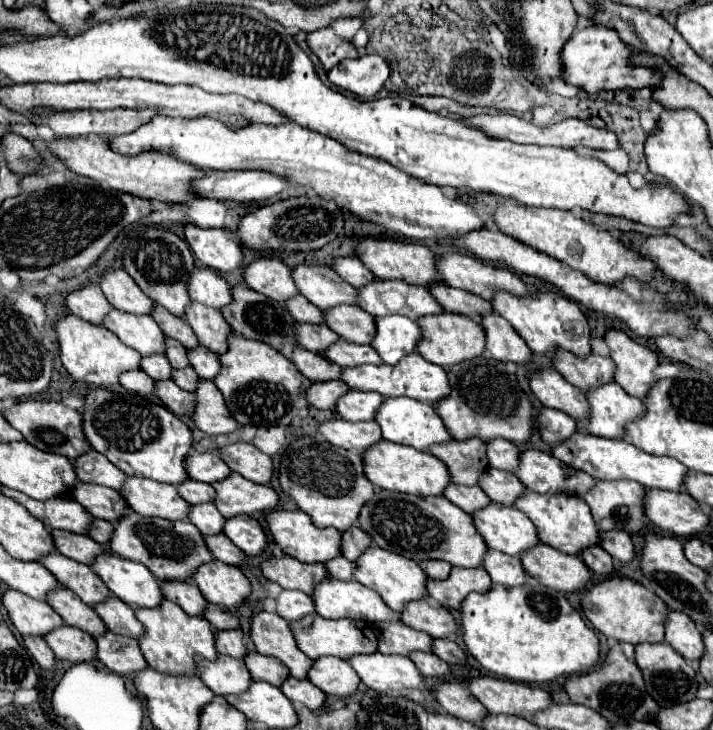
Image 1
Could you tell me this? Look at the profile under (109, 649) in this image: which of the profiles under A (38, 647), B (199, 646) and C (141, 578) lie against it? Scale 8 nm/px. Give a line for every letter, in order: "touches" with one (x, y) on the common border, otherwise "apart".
A: apart
B: touches (142, 654)
C: apart

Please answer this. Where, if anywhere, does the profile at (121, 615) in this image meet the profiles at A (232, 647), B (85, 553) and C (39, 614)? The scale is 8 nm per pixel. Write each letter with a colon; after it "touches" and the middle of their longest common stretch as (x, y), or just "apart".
A: apart
B: apart
C: apart

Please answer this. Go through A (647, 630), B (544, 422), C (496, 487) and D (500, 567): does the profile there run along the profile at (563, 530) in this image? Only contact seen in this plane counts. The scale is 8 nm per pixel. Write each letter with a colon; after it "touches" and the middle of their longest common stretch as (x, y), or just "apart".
A: apart
B: apart
C: touches (519, 497)
D: apart

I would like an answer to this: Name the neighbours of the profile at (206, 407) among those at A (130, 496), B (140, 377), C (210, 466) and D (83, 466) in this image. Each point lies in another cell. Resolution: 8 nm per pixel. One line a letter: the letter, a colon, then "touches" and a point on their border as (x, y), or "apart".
A: apart
B: apart
C: apart
D: apart

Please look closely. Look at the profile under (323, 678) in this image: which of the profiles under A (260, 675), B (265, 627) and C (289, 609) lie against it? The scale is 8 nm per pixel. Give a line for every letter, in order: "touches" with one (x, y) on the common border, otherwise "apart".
A: apart
B: touches (310, 669)
C: apart

